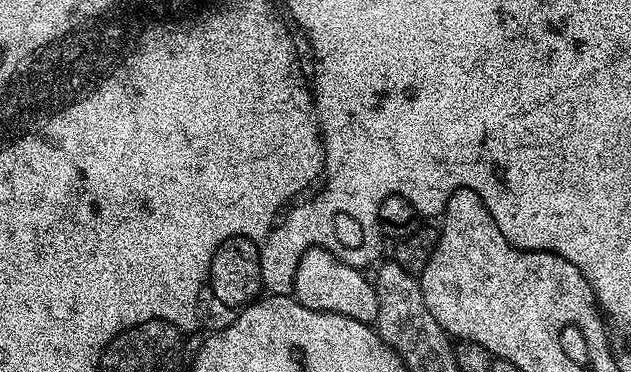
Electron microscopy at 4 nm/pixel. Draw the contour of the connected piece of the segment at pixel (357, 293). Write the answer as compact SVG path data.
M311 247L301 257L295 274L293 298L305 309L313 309L321 313L337 313L341 317L353 317L362 323L374 324L377 313L377 297L375 285L367 279L360 268L341 261L324 247Z

